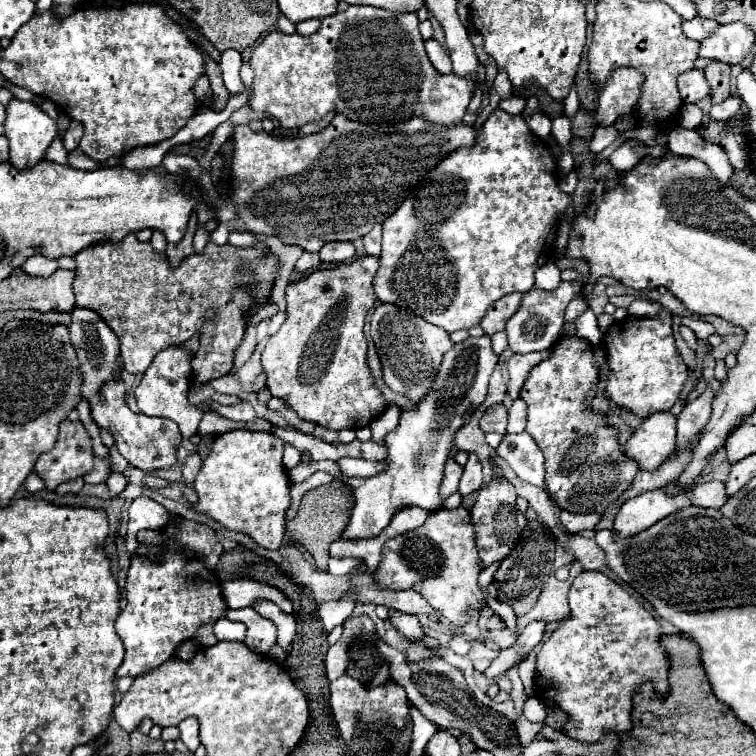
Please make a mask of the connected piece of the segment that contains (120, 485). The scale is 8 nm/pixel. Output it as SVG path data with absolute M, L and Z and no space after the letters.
M110 470L108 478L106 478L106 484L108 484L108 488L110 488L110 496L116 496L116 494L120 494L120 492L124 490L124 486L126 486L126 478L124 478L122 474Z

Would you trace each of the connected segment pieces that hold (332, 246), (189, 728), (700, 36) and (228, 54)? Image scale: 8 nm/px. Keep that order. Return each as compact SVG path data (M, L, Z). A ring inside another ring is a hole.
M328 242L320 250L320 258L324 262L336 262L336 264L340 264L340 262L350 260L354 256L354 252L356 252L356 248L354 248L352 242Z
M186 718L178 724L180 728L180 740L186 744L186 748L190 752L194 752L198 746L200 746L200 740L198 740L198 722L196 718Z
M696 16L692 20L686 20L682 24L684 34L690 36L692 40L698 40L698 42L704 40L704 38L708 38L712 32L716 32L716 28L718 28L716 20L708 20L708 18L700 18L700 16Z
M236 50L222 52L220 68L222 68L222 76L224 76L224 86L230 90L230 94L238 94L242 90L240 66L242 66L240 52L236 52Z

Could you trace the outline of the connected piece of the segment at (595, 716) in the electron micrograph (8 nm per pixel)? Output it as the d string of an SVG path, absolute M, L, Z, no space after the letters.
M582 570L570 588L568 600L570 616L560 624L558 630L552 632L546 642L542 642L542 650L536 656L536 688L546 702L560 706L570 716L564 732L572 738L578 738L582 742L596 742L604 732L628 732L632 728L630 700L634 690L642 682L652 680L658 692L668 692L666 670L670 660L658 644L662 630L654 616L646 612L642 604L638 604L618 582L602 572Z

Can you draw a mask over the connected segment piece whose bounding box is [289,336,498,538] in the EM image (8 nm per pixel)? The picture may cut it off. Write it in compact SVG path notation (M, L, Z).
M488 336L468 338L454 344L454 348L444 354L440 372L432 384L432 392L420 400L414 412L402 412L398 428L386 436L388 468L384 472L370 478L346 478L342 476L337 461L322 460L301 462L289 471L291 478L294 483L300 484L314 472L326 470L334 480L340 480L352 488L356 504L342 538L370 538L380 534L380 530L388 526L392 514L408 504L426 510L440 508L444 500L438 498L438 486L444 476L444 462L448 460L450 442L462 428L462 414L470 406L478 408L482 404L488 390L488 378L496 362L498 356L492 352Z

